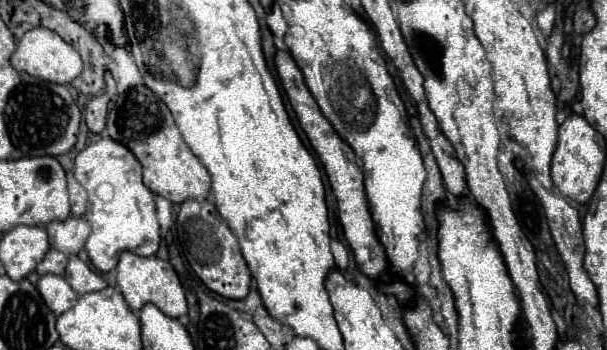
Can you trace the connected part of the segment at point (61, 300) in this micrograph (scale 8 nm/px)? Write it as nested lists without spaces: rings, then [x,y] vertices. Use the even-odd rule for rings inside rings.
[[[44,274],[38,280],[38,292],[44,298],[44,302],[48,304],[48,308],[58,316],[62,312],[66,312],[68,308],[72,308],[78,300],[78,294],[72,292],[70,284],[56,274]]]

